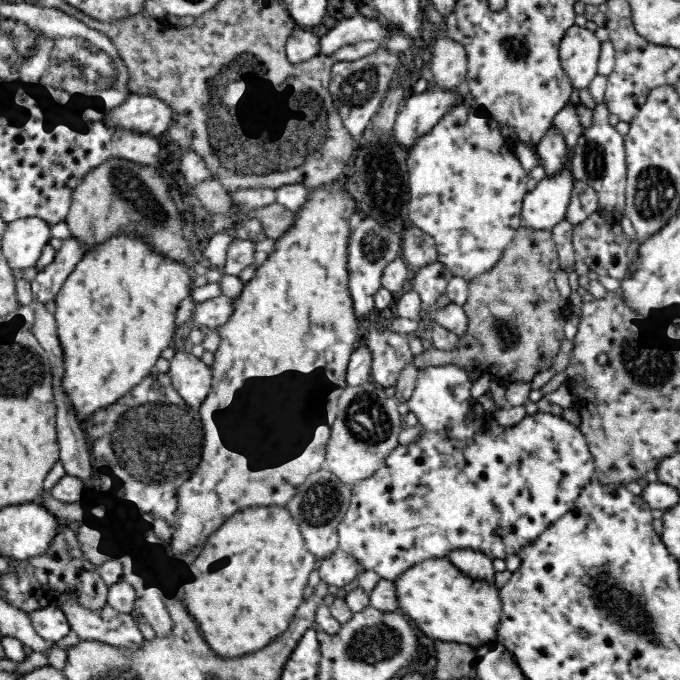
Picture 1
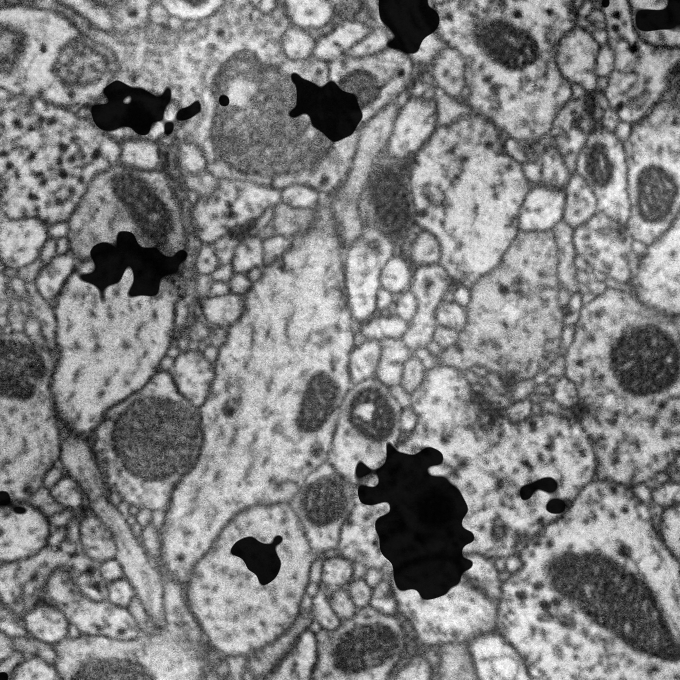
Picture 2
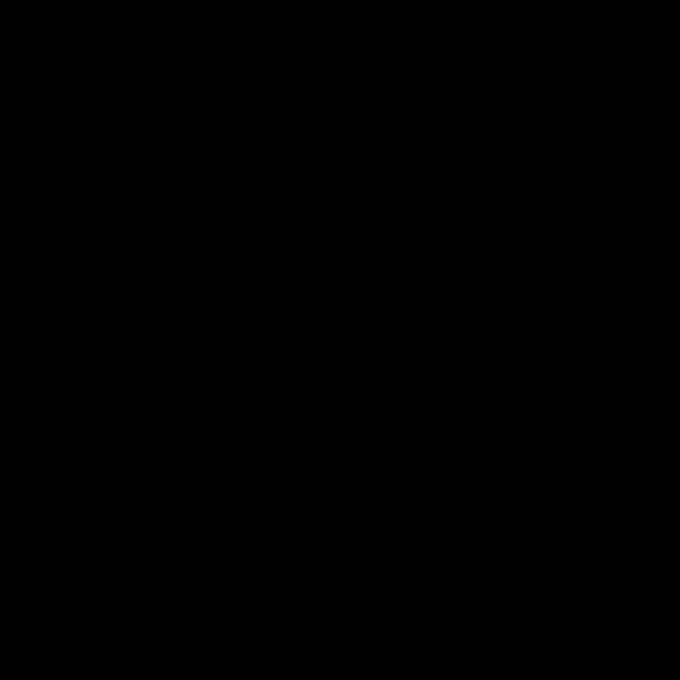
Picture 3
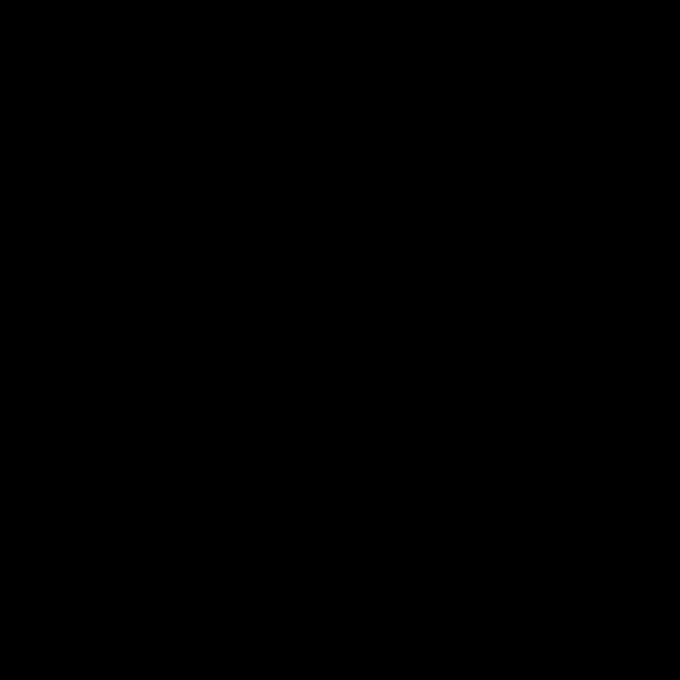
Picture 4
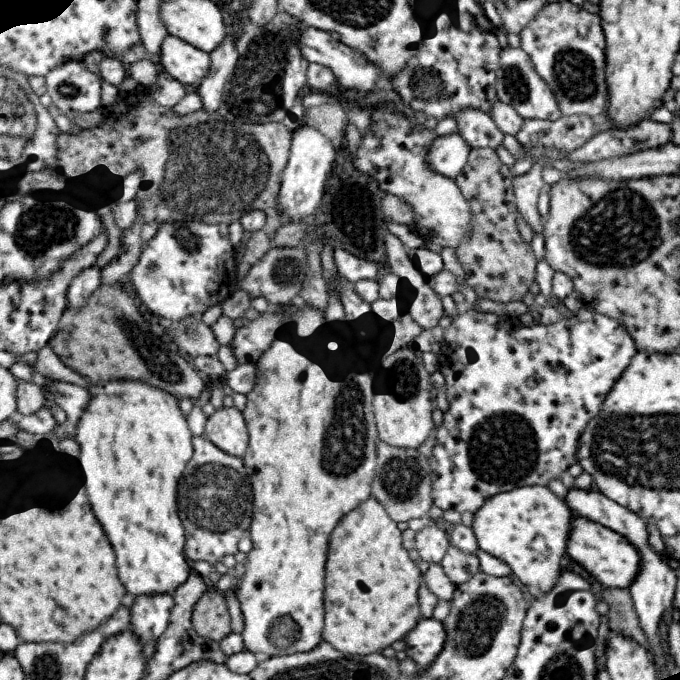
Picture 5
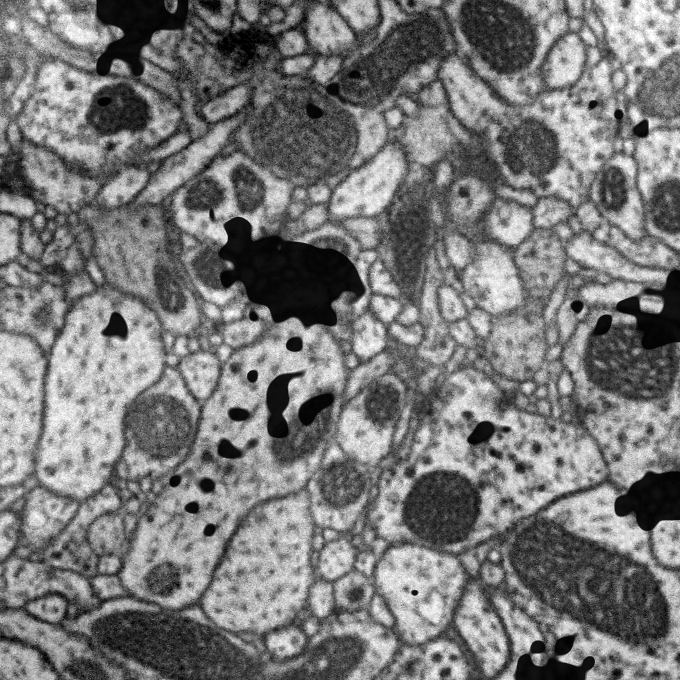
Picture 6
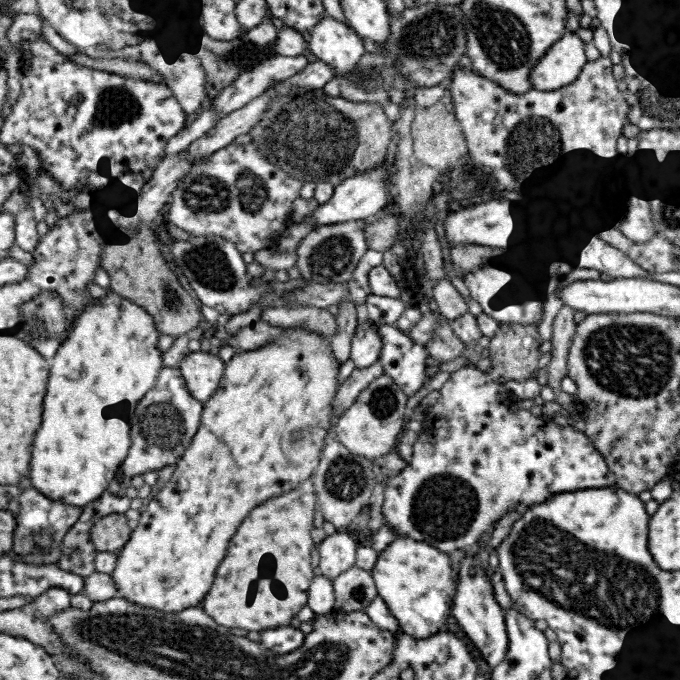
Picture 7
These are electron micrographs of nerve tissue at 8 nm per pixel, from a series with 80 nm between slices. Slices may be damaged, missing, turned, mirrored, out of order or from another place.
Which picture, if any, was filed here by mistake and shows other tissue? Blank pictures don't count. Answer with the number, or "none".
none

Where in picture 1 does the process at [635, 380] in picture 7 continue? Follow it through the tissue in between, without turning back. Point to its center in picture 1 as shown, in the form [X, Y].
[649, 391]

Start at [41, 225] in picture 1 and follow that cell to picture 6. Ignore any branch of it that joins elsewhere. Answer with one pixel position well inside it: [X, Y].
[0, 243]

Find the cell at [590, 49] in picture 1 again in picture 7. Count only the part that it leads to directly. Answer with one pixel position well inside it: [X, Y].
[561, 64]

